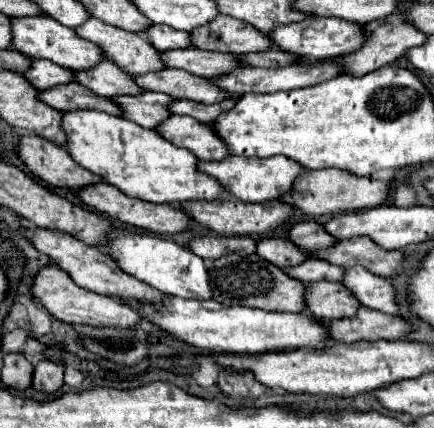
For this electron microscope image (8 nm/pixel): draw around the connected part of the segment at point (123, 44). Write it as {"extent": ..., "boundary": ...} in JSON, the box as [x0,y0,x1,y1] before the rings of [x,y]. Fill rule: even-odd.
{"extent":[75,18,165,76],"boundary":[[[89,18],[75,28],[75,34],[97,44],[103,56],[115,62],[123,72],[137,76],[147,72],[159,72],[165,64],[159,60],[159,52],[141,36],[127,30],[119,30],[97,18]]]}

